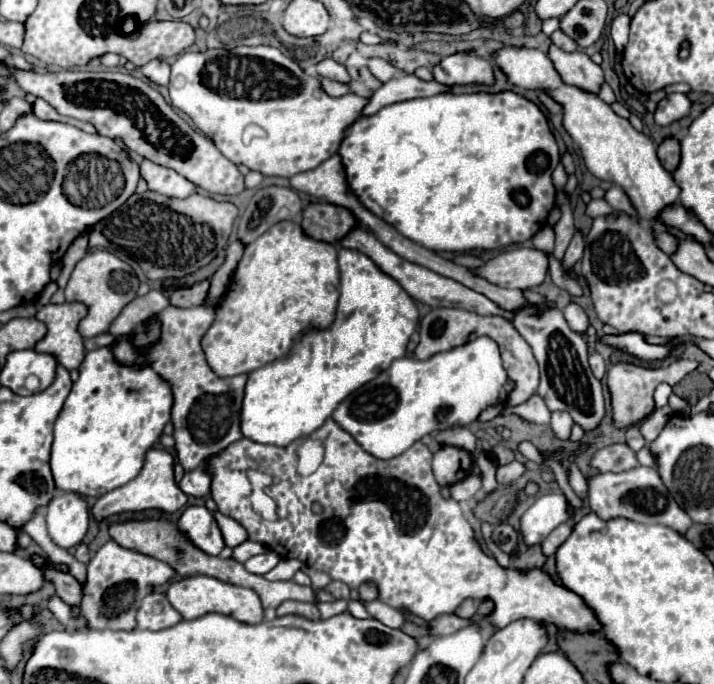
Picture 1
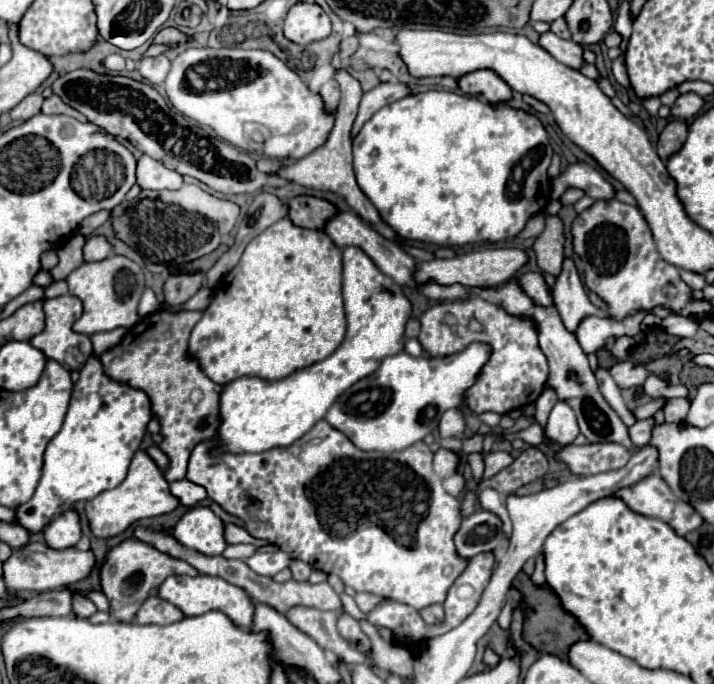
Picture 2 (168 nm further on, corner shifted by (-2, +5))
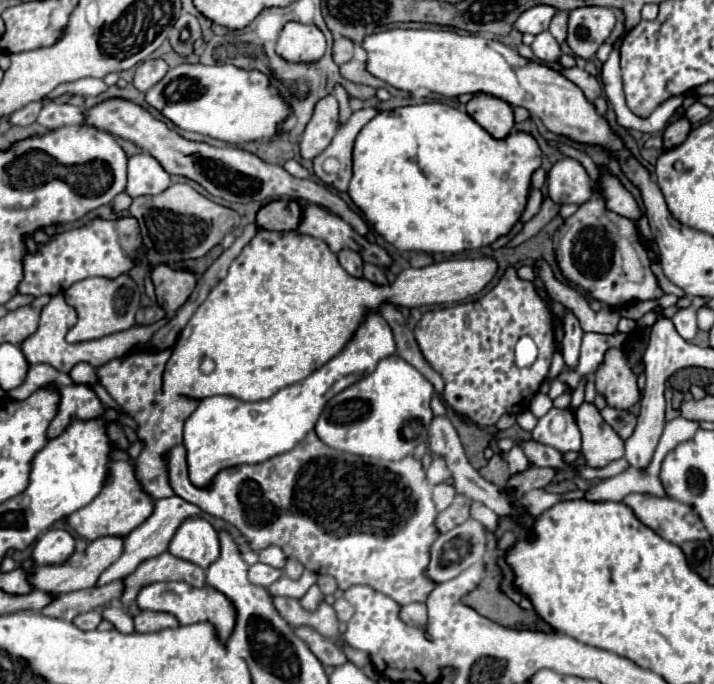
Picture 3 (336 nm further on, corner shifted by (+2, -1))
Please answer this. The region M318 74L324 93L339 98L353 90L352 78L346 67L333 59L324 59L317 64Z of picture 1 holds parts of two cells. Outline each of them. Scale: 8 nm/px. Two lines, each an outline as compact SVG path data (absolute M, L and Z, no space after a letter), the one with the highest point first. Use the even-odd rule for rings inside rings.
M324 59L317 64L318 74L323 78L340 82L341 85L352 85L352 78L346 67L342 66L333 59Z
M321 77L320 79L324 93L332 98L339 98L339 96L344 96L353 90L352 85L341 85L340 82L329 80L329 78Z

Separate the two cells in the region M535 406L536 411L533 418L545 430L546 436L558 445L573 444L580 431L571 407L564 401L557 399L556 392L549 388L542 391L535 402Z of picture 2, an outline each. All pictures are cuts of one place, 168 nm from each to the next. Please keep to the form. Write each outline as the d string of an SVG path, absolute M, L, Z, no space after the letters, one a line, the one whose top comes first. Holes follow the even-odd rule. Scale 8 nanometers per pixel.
M545 388L535 402L536 411L533 418L535 418L536 423L538 423L543 430L546 430L550 410L554 408L554 404L558 401L559 399L557 399L556 392L554 392L553 389Z
M559 400L550 410L544 432L552 442L566 446L573 444L580 434L578 426L574 411L564 401Z

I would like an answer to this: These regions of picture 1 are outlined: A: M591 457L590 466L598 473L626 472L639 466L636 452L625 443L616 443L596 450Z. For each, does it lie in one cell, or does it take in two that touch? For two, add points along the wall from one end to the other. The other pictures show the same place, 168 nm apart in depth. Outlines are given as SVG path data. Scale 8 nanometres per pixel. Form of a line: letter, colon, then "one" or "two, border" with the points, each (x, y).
A: one

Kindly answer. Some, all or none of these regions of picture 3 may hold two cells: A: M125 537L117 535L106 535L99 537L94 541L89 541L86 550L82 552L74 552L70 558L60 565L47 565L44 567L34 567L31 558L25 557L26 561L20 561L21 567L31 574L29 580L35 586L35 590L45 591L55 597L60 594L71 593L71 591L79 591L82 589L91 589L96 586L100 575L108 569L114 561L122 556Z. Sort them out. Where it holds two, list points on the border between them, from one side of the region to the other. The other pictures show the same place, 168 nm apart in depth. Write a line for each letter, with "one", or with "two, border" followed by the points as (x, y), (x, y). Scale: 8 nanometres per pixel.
A: one

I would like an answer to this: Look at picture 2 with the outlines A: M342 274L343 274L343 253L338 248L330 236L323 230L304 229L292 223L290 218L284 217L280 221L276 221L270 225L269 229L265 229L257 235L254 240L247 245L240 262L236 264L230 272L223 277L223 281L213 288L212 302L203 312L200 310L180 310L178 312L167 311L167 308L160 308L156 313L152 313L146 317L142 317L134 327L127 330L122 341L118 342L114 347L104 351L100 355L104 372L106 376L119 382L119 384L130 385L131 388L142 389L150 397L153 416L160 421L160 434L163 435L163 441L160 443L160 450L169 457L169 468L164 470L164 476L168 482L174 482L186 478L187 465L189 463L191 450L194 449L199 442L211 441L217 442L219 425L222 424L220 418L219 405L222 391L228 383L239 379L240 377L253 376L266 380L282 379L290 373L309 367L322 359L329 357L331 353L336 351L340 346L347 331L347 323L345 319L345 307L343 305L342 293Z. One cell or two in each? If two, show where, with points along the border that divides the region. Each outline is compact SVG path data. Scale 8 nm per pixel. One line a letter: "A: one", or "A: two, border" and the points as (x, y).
A: two, border (203, 312), (191, 329), (187, 350), (207, 376), (215, 382), (224, 385)

